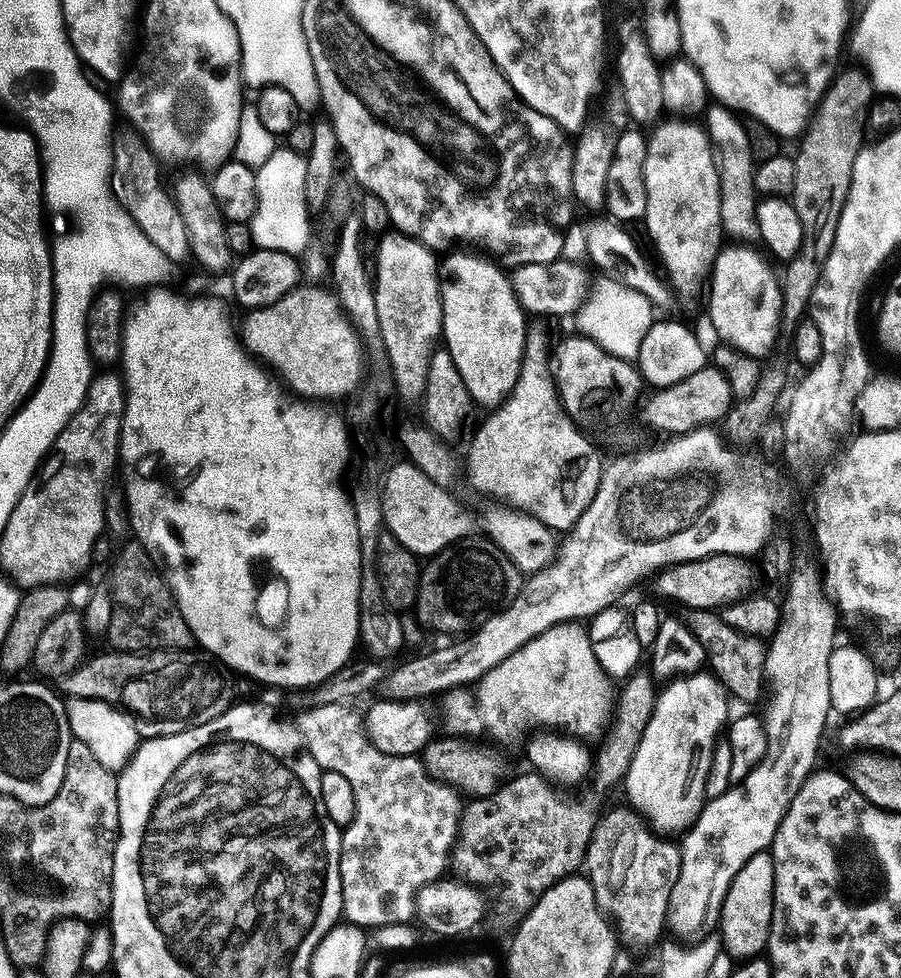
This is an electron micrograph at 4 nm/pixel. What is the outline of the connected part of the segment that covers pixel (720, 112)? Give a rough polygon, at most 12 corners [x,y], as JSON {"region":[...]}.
{"region":[[712,106],[702,124],[720,179],[725,233],[760,235],[752,140],[732,109]]}

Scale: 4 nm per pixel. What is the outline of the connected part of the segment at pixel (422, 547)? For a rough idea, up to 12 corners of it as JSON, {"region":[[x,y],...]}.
{"region":[[409,460],[382,485],[383,525],[430,558],[479,529]]}

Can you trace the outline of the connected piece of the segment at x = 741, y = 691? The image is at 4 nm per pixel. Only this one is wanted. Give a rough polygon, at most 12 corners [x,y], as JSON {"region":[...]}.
{"region":[[688,608],[706,664],[733,697],[756,700],[766,644],[719,611]]}

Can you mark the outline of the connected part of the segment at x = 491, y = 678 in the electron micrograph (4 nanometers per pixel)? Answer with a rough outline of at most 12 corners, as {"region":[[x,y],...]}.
{"region":[[538,634],[443,697],[445,733],[516,744],[609,731],[587,634]]}

